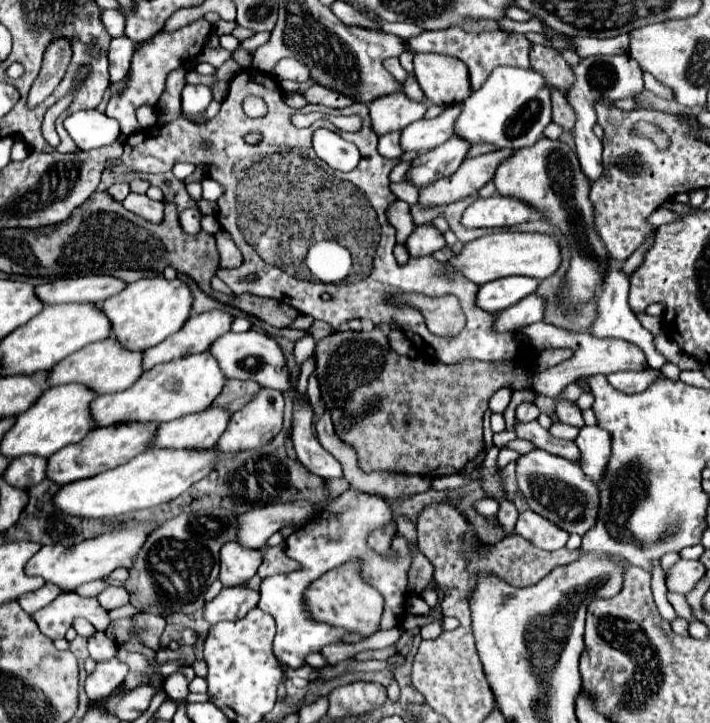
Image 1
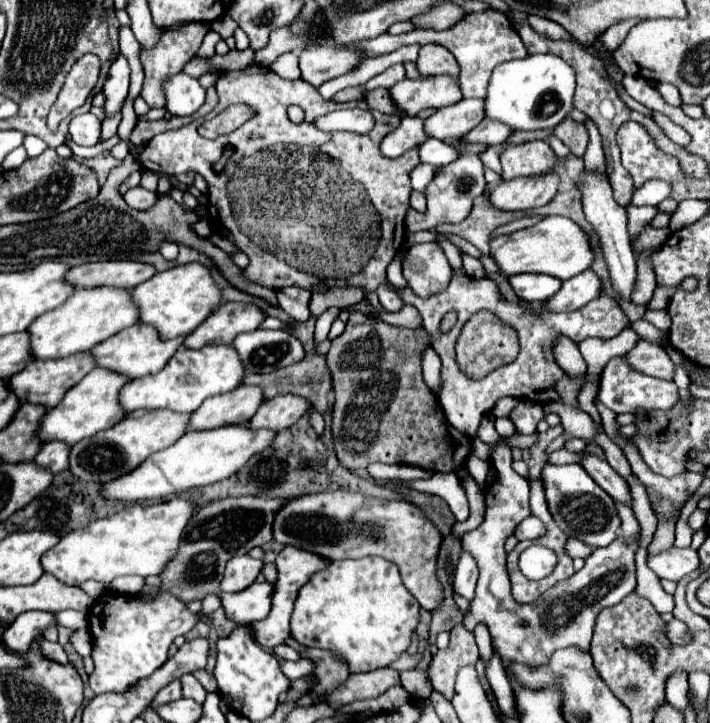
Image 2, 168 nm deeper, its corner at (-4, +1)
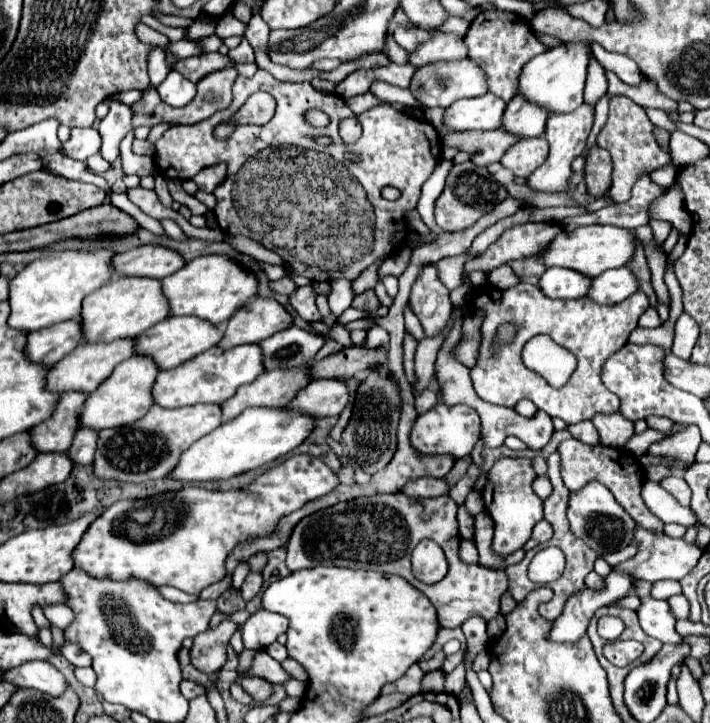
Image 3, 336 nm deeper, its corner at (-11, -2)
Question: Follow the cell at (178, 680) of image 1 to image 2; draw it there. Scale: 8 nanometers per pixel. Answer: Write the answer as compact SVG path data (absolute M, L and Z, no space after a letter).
M183 675L181 685L183 685L183 697L191 697L197 703L205 701L205 689L193 675Z

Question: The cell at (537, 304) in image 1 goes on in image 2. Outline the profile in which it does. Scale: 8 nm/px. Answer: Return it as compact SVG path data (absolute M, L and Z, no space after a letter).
M587 269L581 275L563 281L561 291L557 291L553 299L547 299L545 307L547 311L559 311L559 313L575 311L599 295L601 295L601 281L593 271Z

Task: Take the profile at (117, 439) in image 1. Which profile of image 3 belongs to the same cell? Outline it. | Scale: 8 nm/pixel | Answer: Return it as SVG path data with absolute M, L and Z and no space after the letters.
M152 406L150 412L136 424L100 430L94 472L100 478L136 484L164 478L176 468L184 450L188 450L196 440L200 440L204 434L210 434L220 424L220 406L184 406L172 410Z

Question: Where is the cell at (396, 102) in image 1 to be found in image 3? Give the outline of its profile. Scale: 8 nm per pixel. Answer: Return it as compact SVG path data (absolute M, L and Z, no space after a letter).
M466 56L456 62L434 62L434 64L418 68L412 78L410 92L426 108L434 108L434 106L448 108L452 102L456 102L460 98L476 98L476 96L486 94L488 84L486 84L484 70L480 70L480 66L472 58Z

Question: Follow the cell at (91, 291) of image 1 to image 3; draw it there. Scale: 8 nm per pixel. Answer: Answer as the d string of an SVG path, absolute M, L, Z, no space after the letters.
M144 244L138 248L126 250L114 258L116 274L148 276L158 280L178 272L184 264L186 262L180 252L158 244Z

